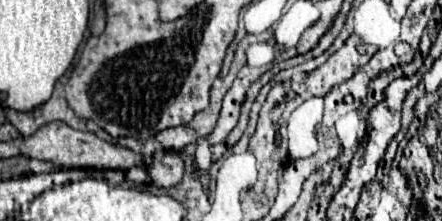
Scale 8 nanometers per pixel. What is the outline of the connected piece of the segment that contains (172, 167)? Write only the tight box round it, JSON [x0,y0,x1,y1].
[147,152,183,188]

